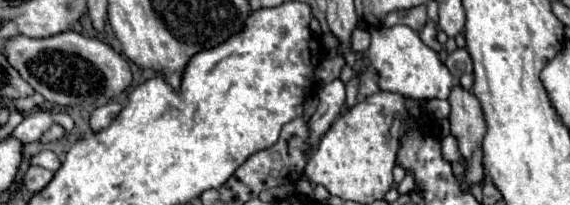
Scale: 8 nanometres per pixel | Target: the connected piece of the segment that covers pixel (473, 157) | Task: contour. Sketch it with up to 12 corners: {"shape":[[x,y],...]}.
{"shape":[[456,85],[450,135],[466,183],[482,183],[486,123],[478,99]]}

